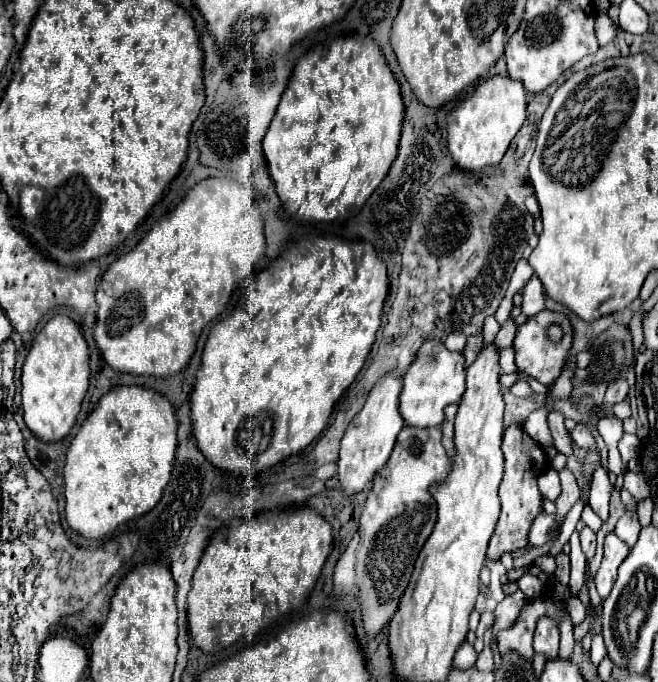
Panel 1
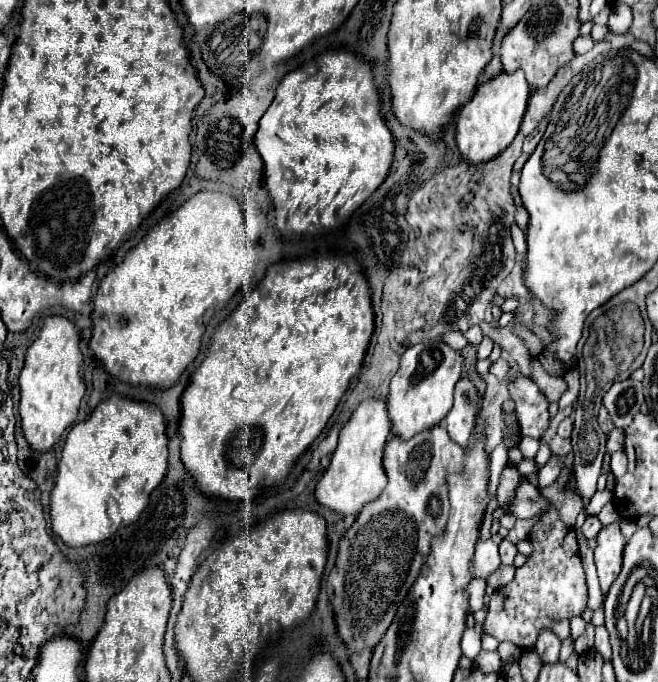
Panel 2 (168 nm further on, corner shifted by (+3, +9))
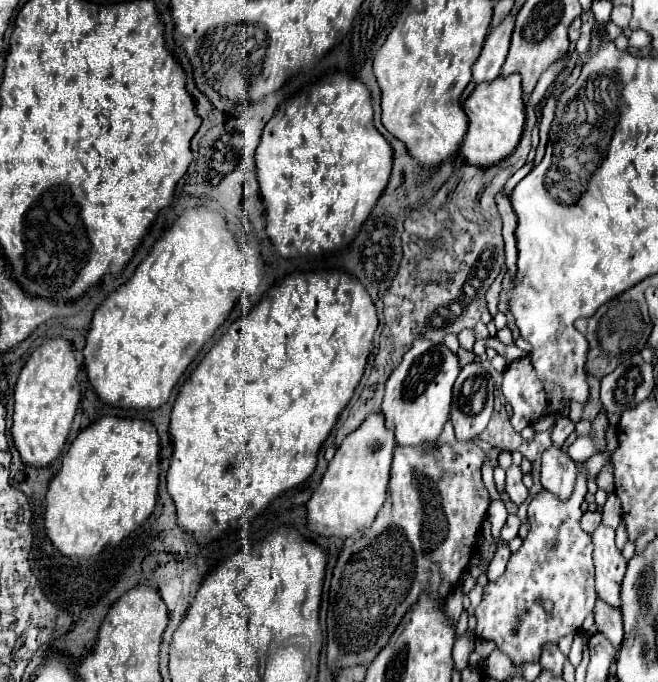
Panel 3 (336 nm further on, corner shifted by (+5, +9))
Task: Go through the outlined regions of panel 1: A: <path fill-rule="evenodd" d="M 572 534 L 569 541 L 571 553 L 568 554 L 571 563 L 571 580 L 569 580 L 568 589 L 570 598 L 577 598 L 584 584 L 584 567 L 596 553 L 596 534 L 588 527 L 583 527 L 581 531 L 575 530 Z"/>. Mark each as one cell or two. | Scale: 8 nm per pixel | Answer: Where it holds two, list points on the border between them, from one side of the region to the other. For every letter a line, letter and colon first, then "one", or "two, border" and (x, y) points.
A: two, border (580, 531), (579, 546), (587, 560)

